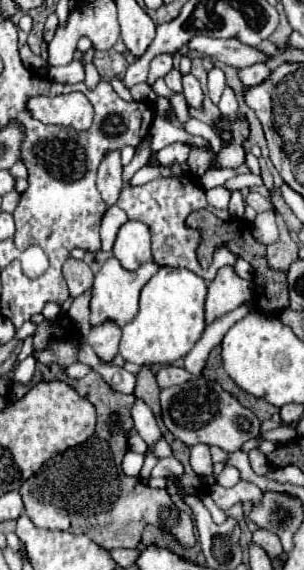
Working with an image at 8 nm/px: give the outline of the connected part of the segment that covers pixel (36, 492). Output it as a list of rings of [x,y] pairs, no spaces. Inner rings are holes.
[[[36,365],[38,379],[62,379],[72,385],[80,395],[84,395],[98,413],[96,433],[82,445],[64,451],[62,455],[50,459],[42,465],[38,473],[34,473],[20,487],[20,497],[24,501],[24,513],[32,519],[32,523],[40,529],[60,529],[68,533],[84,533],[94,543],[104,549],[114,547],[138,547],[140,533],[144,525],[158,525],[162,519],[162,529],[174,533],[174,537],[184,545],[192,547],[196,543],[194,523],[188,515],[180,515],[174,507],[166,489],[150,489],[140,479],[128,477],[122,473],[122,459],[128,451],[128,431],[134,427],[132,421],[132,405],[136,403],[136,395],[124,395],[114,391],[96,371],[90,371],[82,379],[72,379],[64,373],[60,365]],[[118,411],[122,415],[124,433],[110,435],[106,427],[106,417]]]

